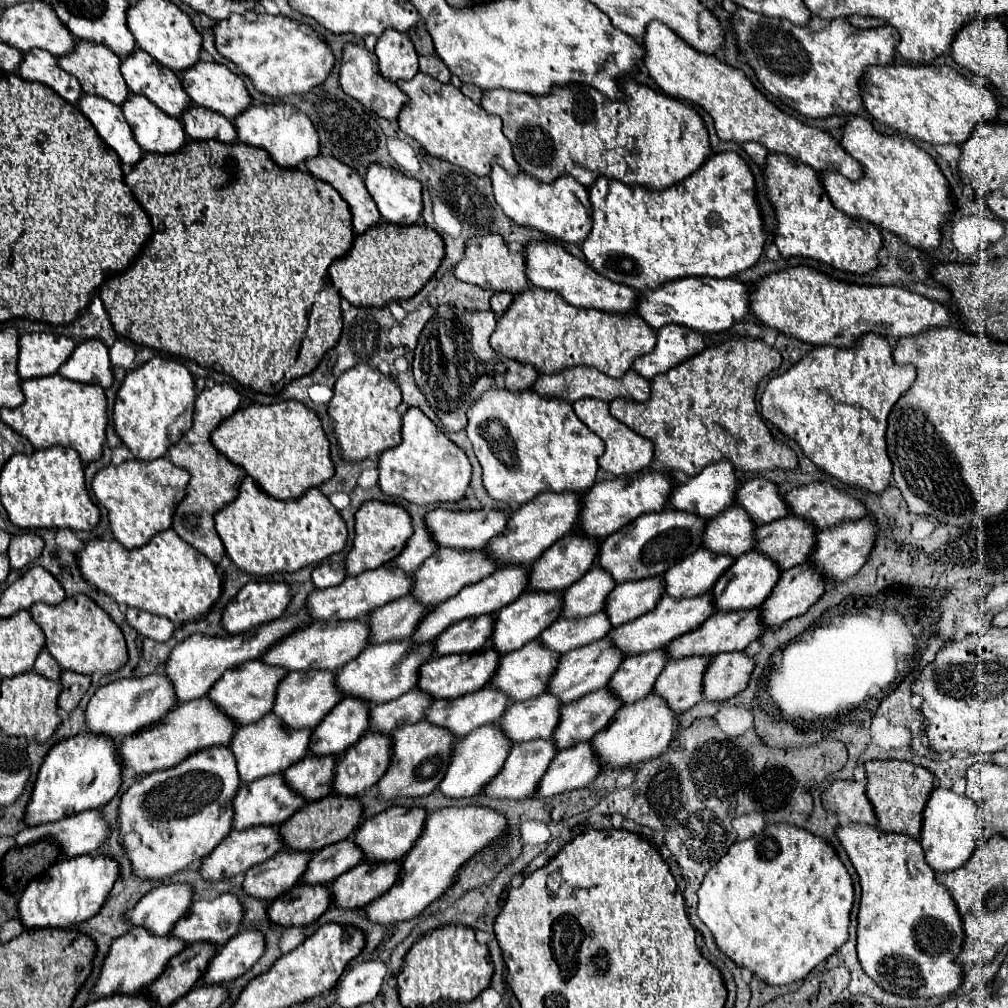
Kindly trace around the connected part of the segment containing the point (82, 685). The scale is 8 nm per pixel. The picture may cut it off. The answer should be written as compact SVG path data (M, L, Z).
M62 670L60 674L60 684L62 684L62 692L58 696L58 706L66 712L74 710L80 702L80 698L86 694L88 686L90 686L90 676L72 672L72 670Z

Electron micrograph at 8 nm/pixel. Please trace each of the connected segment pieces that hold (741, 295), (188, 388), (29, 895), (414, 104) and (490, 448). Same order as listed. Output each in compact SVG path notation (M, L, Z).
M680 278L676 282L668 282L664 286L660 286L658 290L642 294L644 298L640 298L638 314L654 330L658 330L660 326L666 326L666 324L678 324L678 326L686 326L686 328L702 332L702 334L706 334L706 332L712 334L712 332L730 330L734 320L754 322L756 326L762 326L760 320L750 310L750 294L752 294L750 286L742 284L740 280L732 280L732 278L724 278L724 280Z
M154 356L140 368L130 370L116 394L112 410L114 430L136 460L156 460L166 456L170 444L176 444L192 426L194 380L184 364Z
M108 856L60 858L28 884L18 900L18 920L26 930L72 928L98 914L116 878L118 862Z
M418 72L412 80L400 80L398 88L410 98L408 106L398 116L398 126L430 156L466 168L476 176L488 176L492 162L500 164L510 174L520 174L520 166L512 154L512 144L504 138L500 118L474 104L456 86L440 84L438 80Z
M488 390L468 410L466 434L482 466L482 482L488 496L510 506L522 506L542 492L584 494L594 484L598 458L604 452L604 442L594 432L590 432L588 426L584 426L584 422L576 416L572 404L558 398L542 398L534 390L522 390L516 394L508 390Z

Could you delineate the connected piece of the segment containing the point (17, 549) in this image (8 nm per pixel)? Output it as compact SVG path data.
M24 532L24 534L12 536L10 548L8 548L8 558L10 558L12 570L22 570L24 566L28 566L32 560L36 560L40 556L42 548L44 548L44 540L38 534Z

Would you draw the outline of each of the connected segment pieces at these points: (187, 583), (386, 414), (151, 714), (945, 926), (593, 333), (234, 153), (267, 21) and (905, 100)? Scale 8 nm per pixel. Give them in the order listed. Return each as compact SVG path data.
M172 528L158 532L142 548L128 550L116 540L90 540L76 554L78 568L88 584L112 596L118 604L166 616L174 624L202 618L222 592L214 564L186 544Z
M358 364L336 380L334 398L328 402L328 416L334 420L336 442L340 456L346 462L360 462L380 456L382 450L390 450L402 442L402 418L396 412L400 400L402 396L396 382L368 364Z
M152 674L144 678L130 678L130 680L116 680L106 686L100 686L90 698L88 708L84 712L86 732L108 736L108 738L114 738L116 742L122 736L136 734L138 730L152 726L154 722L160 722L160 718L164 718L164 714L172 706L176 706L172 684L160 674Z
M868 824L838 826L836 836L854 864L860 886L858 958L880 988L898 996L948 996L962 982L956 962L964 932L950 892L936 882L918 840L904 834L878 832Z
M532 286L518 294L506 314L500 316L490 344L496 354L530 364L540 374L556 374L574 366L592 366L612 378L622 378L638 356L654 350L656 332L638 314L618 316L592 308L576 308L564 302L556 292Z
M190 140L178 154L164 154L164 156L144 154L144 158L132 168L132 172L124 178L124 182L128 184L140 206L148 212L150 222L154 226L154 234L152 240L148 240L146 246L142 248L142 254L124 274L112 276L100 286L98 296L104 302L104 308L108 310L114 330L120 336L128 338L138 346L150 346L152 350L180 356L196 362L198 366L224 372L236 378L242 386L262 394L278 394L278 390L282 390L288 382L308 376L320 364L320 358L324 358L326 350L336 346L342 330L342 310L340 310L342 298L338 296L336 288L330 282L328 268L330 262L348 254L356 236L352 230L350 206L344 202L344 198L340 198L340 194L330 184L314 178L306 170L296 170L296 168L286 170L276 166L276 162L272 162L268 152L262 148L254 148L242 142L224 144L218 140L208 140L208 142Z
M232 14L214 26L216 50L232 60L240 72L244 72L258 92L272 98L304 96L314 86L320 86L336 64L330 46L308 24L296 22L286 16L270 14Z
M938 64L870 66L862 80L862 100L880 124L928 144L962 144L980 120L998 122L998 102L986 86Z

